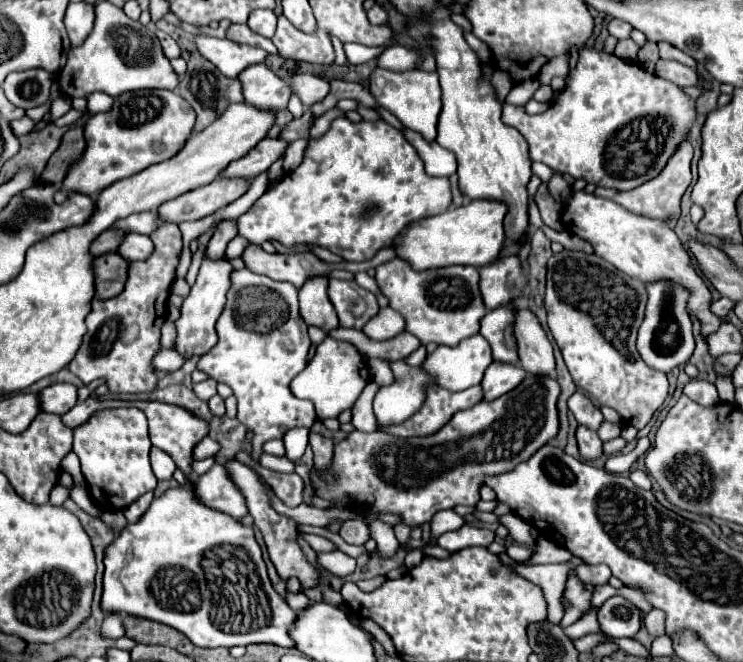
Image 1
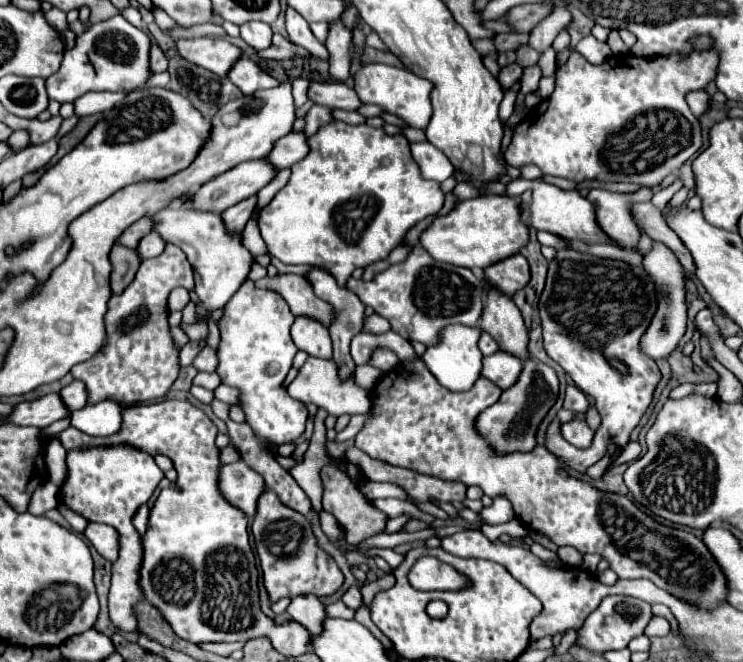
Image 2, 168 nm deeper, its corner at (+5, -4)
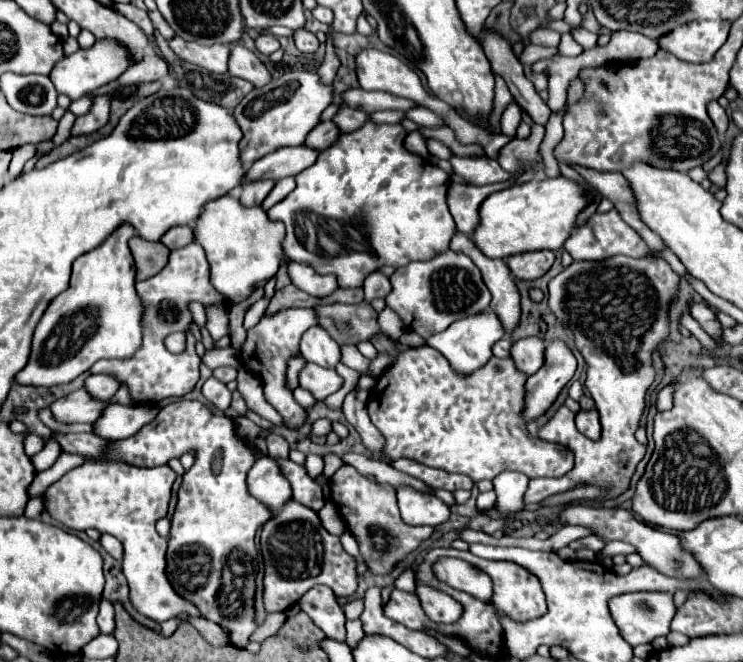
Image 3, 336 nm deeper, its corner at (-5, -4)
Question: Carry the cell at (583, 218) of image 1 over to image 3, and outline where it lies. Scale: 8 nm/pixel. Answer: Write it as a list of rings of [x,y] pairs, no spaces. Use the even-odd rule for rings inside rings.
[[[454,156],[450,164],[454,168],[454,174],[458,174],[466,184],[474,186],[506,182],[508,176],[512,176],[506,170],[502,170],[496,160],[490,160],[487,156]]]

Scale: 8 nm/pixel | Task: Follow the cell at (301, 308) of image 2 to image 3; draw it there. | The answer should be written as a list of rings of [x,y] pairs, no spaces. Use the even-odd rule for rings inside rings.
[[[368,302],[360,304],[326,304],[314,306],[318,324],[340,344],[364,342],[380,332],[376,324],[376,310]]]

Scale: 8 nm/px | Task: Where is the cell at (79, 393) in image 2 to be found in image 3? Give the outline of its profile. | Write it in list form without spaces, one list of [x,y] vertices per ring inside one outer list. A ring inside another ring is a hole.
[[[92,374],[86,378],[84,388],[92,398],[108,402],[114,396],[114,392],[120,388],[120,382],[114,380],[112,376],[106,376],[106,374],[98,374],[98,376]]]

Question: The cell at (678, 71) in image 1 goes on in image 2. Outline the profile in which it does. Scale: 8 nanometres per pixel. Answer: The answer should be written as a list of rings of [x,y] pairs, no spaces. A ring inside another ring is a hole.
[[[706,90],[690,92],[690,94],[686,96],[686,100],[688,100],[688,106],[690,106],[690,110],[694,112],[696,118],[700,118],[700,116],[710,108],[710,96],[708,96]]]

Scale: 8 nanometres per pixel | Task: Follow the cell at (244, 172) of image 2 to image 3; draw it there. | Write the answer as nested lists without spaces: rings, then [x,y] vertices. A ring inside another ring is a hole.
[[[288,146],[280,148],[272,154],[266,154],[264,158],[256,160],[250,170],[244,176],[244,182],[256,182],[258,178],[270,178],[280,180],[286,176],[296,176],[304,168],[312,166],[318,158],[316,150],[310,150],[306,146]]]

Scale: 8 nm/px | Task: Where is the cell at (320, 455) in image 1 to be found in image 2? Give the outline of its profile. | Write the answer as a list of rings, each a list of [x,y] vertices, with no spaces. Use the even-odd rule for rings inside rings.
[[[326,466],[326,468],[322,468],[320,476],[322,476],[322,482],[324,482],[322,508],[324,508],[326,512],[330,512],[330,514],[340,522],[340,526],[346,530],[346,540],[348,540],[348,544],[360,544],[360,542],[364,542],[366,538],[384,532],[388,516],[386,516],[384,512],[380,512],[380,510],[358,490],[358,486],[356,486],[342,470],[338,470],[336,466]]]

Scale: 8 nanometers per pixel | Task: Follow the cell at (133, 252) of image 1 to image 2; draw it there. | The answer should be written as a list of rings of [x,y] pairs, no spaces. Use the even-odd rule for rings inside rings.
[[[152,232],[140,240],[138,250],[140,250],[140,256],[146,260],[146,258],[154,258],[154,256],[162,254],[164,246],[166,246],[166,242],[162,240],[162,236],[158,232]]]

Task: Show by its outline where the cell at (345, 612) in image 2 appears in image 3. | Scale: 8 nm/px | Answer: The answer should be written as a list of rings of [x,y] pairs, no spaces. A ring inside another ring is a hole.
[[[350,600],[350,602],[344,606],[344,614],[346,614],[348,620],[356,620],[356,618],[360,618],[362,608],[364,608],[362,600]]]

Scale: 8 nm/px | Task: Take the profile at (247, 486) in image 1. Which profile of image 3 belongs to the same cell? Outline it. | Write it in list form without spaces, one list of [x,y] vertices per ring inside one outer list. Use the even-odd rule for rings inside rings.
[[[290,500],[284,508],[262,526],[260,546],[264,556],[264,608],[266,612],[284,612],[300,600],[316,582],[328,582],[336,596],[352,596],[356,592],[356,562],[344,552],[340,538],[326,532],[314,510]]]

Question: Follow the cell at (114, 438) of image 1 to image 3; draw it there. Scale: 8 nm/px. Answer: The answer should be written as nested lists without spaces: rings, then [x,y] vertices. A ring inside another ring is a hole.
[[[53,432],[52,436],[56,437],[62,451],[82,454],[88,458],[86,464],[72,468],[46,490],[46,510],[52,514],[52,518],[72,530],[96,528],[100,532],[108,532],[122,542],[122,572],[128,580],[130,602],[142,616],[154,622],[164,622],[182,614],[192,618],[200,616],[194,604],[186,602],[172,590],[164,574],[166,538],[162,538],[154,528],[156,520],[168,512],[170,490],[176,480],[176,472],[168,464],[154,468],[136,468],[120,460],[102,460],[102,454],[110,441],[94,433]]]

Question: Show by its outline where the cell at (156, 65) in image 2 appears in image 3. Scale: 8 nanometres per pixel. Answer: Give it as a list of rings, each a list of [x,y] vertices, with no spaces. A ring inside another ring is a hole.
[[[148,52],[146,58],[140,62],[140,64],[132,64],[126,74],[122,74],[116,82],[104,86],[90,92],[86,96],[95,97],[98,95],[108,94],[112,92],[114,88],[122,86],[122,84],[134,84],[134,82],[154,82],[154,80],[162,80],[164,76],[168,74],[168,64],[164,62],[162,56],[158,56],[156,52]]]

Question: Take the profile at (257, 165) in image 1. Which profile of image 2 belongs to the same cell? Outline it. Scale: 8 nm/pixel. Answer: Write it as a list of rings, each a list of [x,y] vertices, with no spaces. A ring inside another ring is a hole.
[[[292,132],[292,134],[288,134],[288,138],[282,138],[282,142],[276,144],[276,150],[272,150],[268,160],[272,162],[272,166],[282,170],[282,168],[290,168],[298,160],[302,160],[308,154],[308,150],[310,148],[308,148],[306,134]]]

